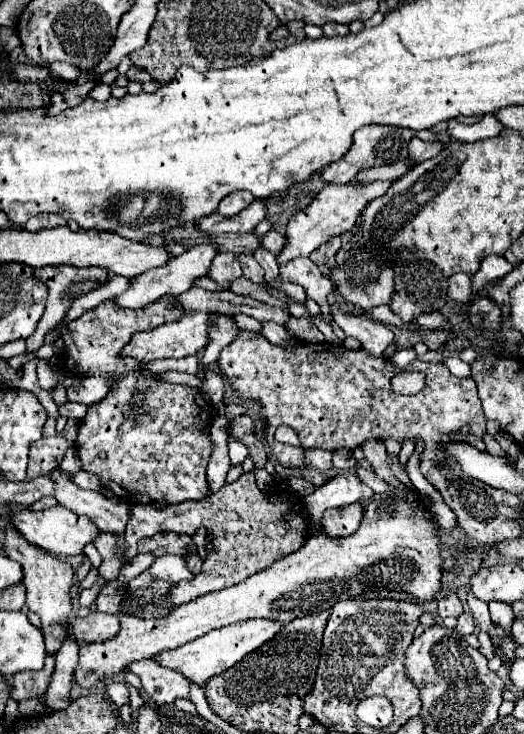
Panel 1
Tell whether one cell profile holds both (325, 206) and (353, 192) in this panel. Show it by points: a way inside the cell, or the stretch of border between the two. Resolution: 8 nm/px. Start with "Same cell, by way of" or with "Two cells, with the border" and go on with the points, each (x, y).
Same cell, by way of (339, 197)

